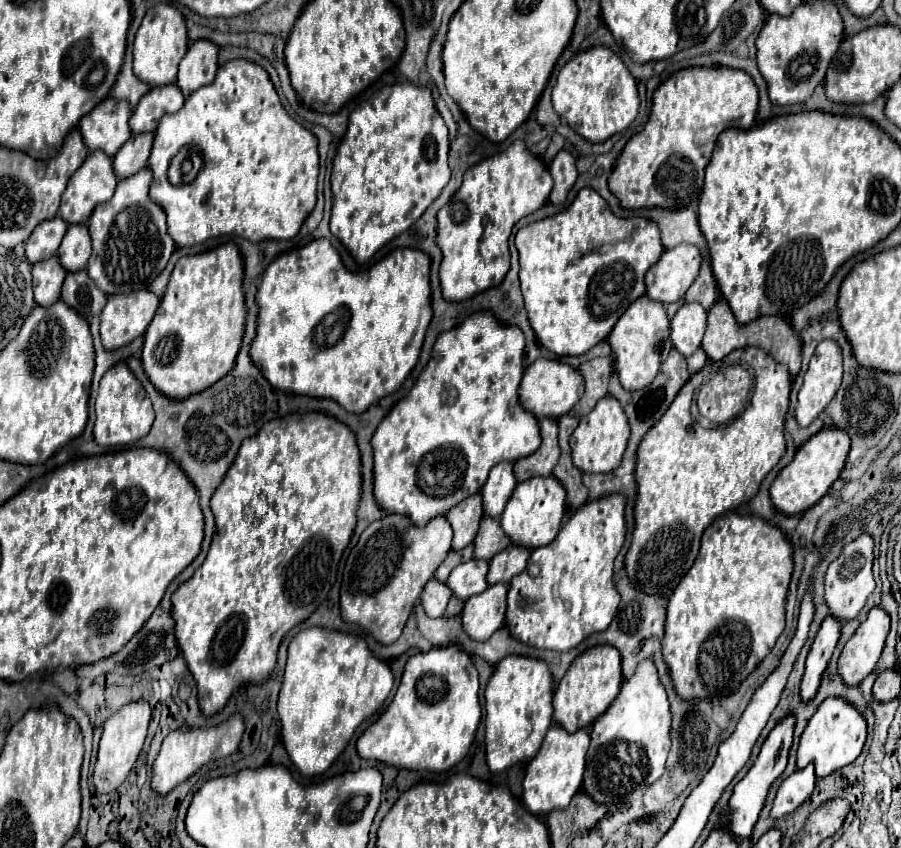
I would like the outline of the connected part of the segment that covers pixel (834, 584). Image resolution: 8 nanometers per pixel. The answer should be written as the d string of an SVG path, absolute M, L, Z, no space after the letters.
M860 535L856 541L848 543L842 555L830 563L826 571L826 605L830 615L840 621L852 621L860 609L864 607L866 599L874 591L874 577L872 577L872 539L870 535Z

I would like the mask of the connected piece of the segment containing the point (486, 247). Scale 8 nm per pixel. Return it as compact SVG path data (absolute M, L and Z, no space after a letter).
M524 141L512 143L506 151L496 153L478 165L470 167L464 173L462 187L454 193L454 197L438 211L438 235L436 243L442 251L442 263L440 263L440 287L442 287L442 297L446 301L464 301L474 297L476 293L498 287L506 273L510 271L510 253L508 253L508 237L512 227L526 215L534 213L540 209L550 195L552 189L552 177L546 169L546 165L530 155L526 149Z

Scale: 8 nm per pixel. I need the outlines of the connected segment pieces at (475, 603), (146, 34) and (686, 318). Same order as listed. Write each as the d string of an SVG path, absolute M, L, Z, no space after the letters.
M506 583L490 585L484 593L466 601L466 613L462 609L462 627L474 641L486 641L496 629L504 625L506 617Z
M158 3L148 9L134 41L134 75L152 87L176 83L176 73L188 49L188 33L184 17L168 3Z
M684 303L670 321L672 343L684 357L690 357L702 343L706 331L706 309L698 303Z

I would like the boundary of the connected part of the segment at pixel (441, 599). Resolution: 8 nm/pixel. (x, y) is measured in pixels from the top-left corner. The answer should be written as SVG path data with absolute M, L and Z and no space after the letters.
M430 579L422 591L420 601L422 601L422 607L428 617L442 617L450 597L452 597L452 591L448 589L448 585L444 585L436 579Z

